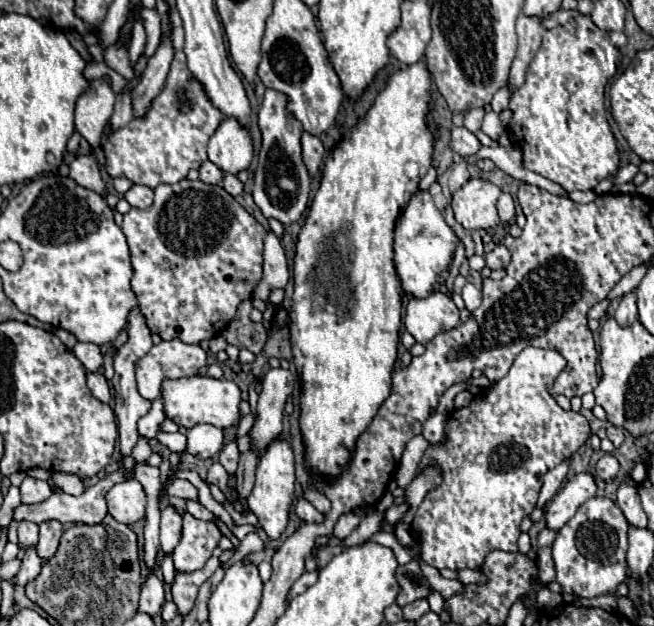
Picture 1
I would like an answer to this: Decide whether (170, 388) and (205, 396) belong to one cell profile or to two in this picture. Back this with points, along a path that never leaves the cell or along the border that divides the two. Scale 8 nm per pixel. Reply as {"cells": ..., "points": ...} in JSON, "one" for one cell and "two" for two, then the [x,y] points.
{"cells":"one","points":[[186,398]]}

